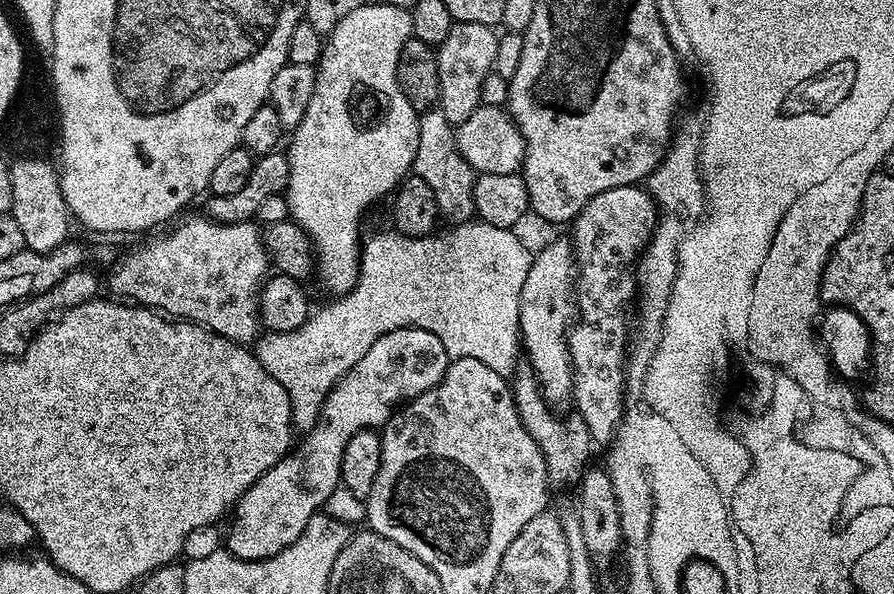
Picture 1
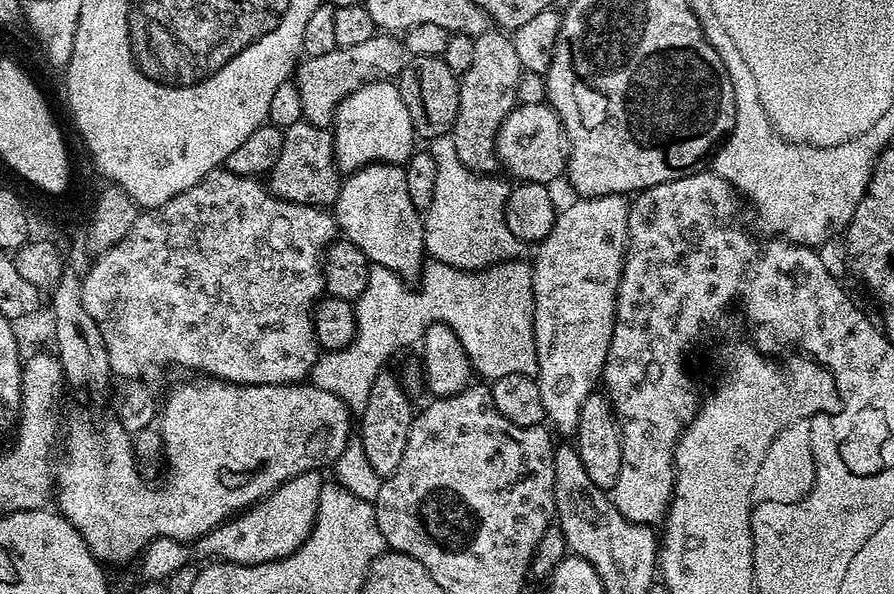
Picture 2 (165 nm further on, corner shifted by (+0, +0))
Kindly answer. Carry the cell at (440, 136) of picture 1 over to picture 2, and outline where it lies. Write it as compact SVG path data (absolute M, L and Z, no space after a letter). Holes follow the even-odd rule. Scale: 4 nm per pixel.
M451 135L431 141L430 151L436 167L436 185L432 204L422 216L423 251L432 260L451 268L461 268L463 272L478 272L501 260L519 257L521 241L510 234L510 226L506 226L504 217L509 185L495 180L495 175L471 172L458 158Z

